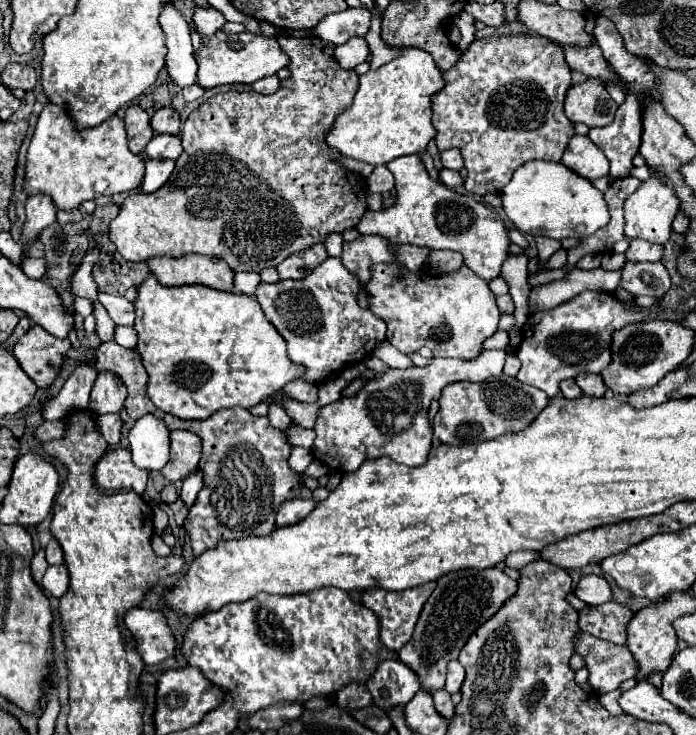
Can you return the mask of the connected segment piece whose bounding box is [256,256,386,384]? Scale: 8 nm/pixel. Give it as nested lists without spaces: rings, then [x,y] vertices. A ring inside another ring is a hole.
[[[328,256],[302,280],[260,284],[256,300],[286,340],[288,358],[304,368],[302,380],[310,384],[324,384],[342,368],[366,362],[374,354],[376,344],[386,340],[386,322],[370,310],[356,306],[356,278],[352,278],[340,258],[334,256]]]

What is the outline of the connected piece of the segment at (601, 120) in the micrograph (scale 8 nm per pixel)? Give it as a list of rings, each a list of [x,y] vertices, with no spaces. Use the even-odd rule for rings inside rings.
[[[592,78],[578,86],[572,86],[564,102],[564,114],[568,120],[582,122],[588,128],[608,126],[614,120],[616,110],[618,106],[610,98],[608,90],[602,86],[602,82],[596,82]]]

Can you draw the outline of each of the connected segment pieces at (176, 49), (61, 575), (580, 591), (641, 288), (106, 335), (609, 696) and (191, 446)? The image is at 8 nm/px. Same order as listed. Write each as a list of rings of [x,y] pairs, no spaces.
[[[166,2],[160,12],[160,26],[166,36],[166,70],[170,76],[170,82],[178,88],[188,88],[196,84],[196,58],[194,48],[190,42],[190,28],[184,20],[182,12],[172,4]]]
[[[48,566],[42,586],[48,594],[60,598],[68,590],[68,570],[66,566]]]
[[[582,576],[578,586],[576,586],[576,594],[582,602],[590,604],[590,606],[598,606],[604,602],[612,600],[612,590],[608,586],[608,582],[602,576]]]
[[[626,262],[620,288],[634,296],[662,298],[670,290],[670,274],[660,262]]]
[[[100,302],[94,303],[93,313],[96,317],[96,334],[100,336],[100,342],[112,342],[116,324],[112,322],[112,318],[110,318]]]
[[[612,690],[612,692],[606,692],[606,694],[600,694],[598,696],[598,702],[610,712],[610,714],[614,714],[614,716],[620,716],[622,714],[622,708],[620,708],[620,704],[618,704],[618,698],[620,698],[620,690]]]
[[[176,430],[170,434],[170,460],[162,468],[162,474],[170,482],[178,482],[186,478],[190,472],[198,468],[202,454],[200,438],[186,430]]]

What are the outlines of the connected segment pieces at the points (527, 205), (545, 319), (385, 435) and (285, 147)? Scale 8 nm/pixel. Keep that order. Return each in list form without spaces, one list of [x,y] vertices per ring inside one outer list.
[[[532,160],[522,164],[500,196],[506,216],[522,234],[546,236],[554,240],[564,240],[570,236],[586,238],[610,220],[604,194],[596,190],[590,180],[568,170],[562,162]]]
[[[586,290],[554,310],[528,316],[522,328],[518,360],[522,368],[518,380],[544,390],[550,398],[560,394],[560,382],[578,374],[600,374],[612,362],[612,336],[628,324],[648,320],[646,312],[632,312],[624,302],[608,292]]]
[[[484,350],[480,358],[472,362],[432,358],[432,364],[426,368],[388,370],[386,374],[374,376],[374,380],[356,396],[340,398],[318,410],[314,426],[316,442],[312,446],[314,456],[336,472],[356,472],[366,460],[382,456],[404,466],[422,466],[432,448],[432,424],[428,418],[430,402],[452,382],[484,382],[486,378],[498,376],[504,368],[504,358],[504,350]]]
[[[278,36],[276,38],[278,44],[282,46],[282,50],[290,56],[290,78],[280,82],[280,88],[274,94],[256,94],[254,90],[244,90],[244,92],[224,92],[224,94],[216,94],[210,100],[202,102],[184,122],[182,126],[182,146],[184,146],[184,154],[176,160],[176,170],[172,172],[170,182],[166,182],[164,188],[152,192],[152,194],[130,194],[122,208],[120,214],[110,222],[110,240],[116,244],[118,252],[130,260],[130,262],[148,262],[154,256],[168,256],[168,258],[180,258],[186,254],[210,254],[216,258],[222,258],[234,272],[262,272],[268,266],[278,266],[280,262],[284,262],[290,254],[296,254],[316,242],[324,242],[326,234],[330,232],[338,232],[342,234],[346,228],[354,228],[358,224],[358,220],[362,218],[362,214],[366,212],[366,180],[348,172],[346,168],[338,166],[336,162],[332,162],[336,154],[336,150],[328,150],[328,146],[324,146],[324,134],[330,130],[334,118],[346,108],[350,106],[356,90],[358,90],[358,74],[356,70],[346,70],[342,68],[336,58],[334,58],[334,44],[322,42],[316,36],[306,36],[306,38],[292,38],[292,36]]]

